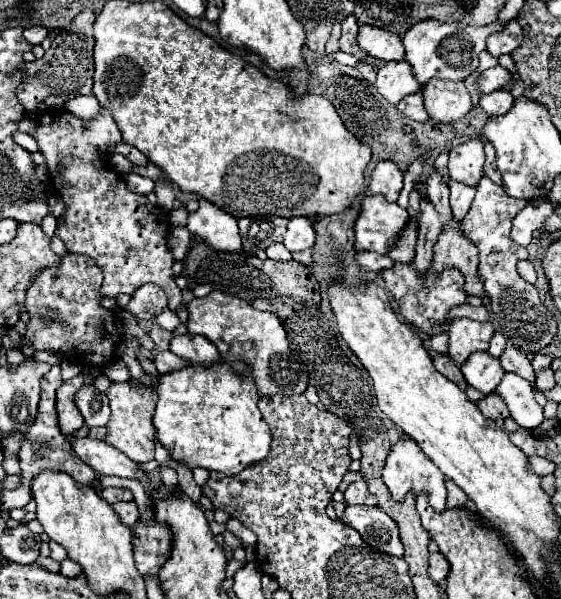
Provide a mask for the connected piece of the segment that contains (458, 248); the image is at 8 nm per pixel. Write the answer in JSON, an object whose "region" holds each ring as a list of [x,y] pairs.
{"region":[[[454,216],[450,222],[442,228],[438,242],[434,244],[434,260],[432,266],[436,272],[442,272],[442,268],[456,266],[466,278],[466,292],[470,296],[482,296],[484,286],[478,278],[476,266],[478,266],[478,248],[470,242],[470,238],[462,232],[462,222]]]}

